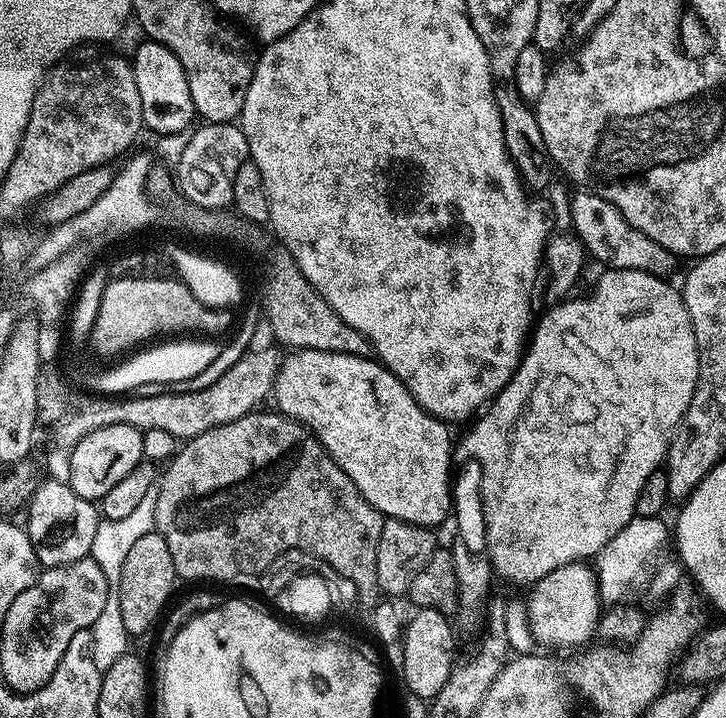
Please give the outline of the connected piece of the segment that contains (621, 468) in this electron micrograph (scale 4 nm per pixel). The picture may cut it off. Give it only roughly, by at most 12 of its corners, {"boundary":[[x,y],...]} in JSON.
{"boundary":[[642,269],[535,321],[458,444],[531,586],[636,515],[698,386]]}

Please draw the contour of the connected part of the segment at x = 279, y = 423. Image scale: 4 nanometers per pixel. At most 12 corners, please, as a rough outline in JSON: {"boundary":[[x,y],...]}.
{"boundary":[[257,410],[155,489],[181,581],[313,549],[377,591],[385,517],[304,424]]}

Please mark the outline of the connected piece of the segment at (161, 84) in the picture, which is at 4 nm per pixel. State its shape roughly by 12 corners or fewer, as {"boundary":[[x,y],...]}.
{"boundary":[[145,39],[130,56],[144,128],[188,132],[197,115],[186,70]]}

